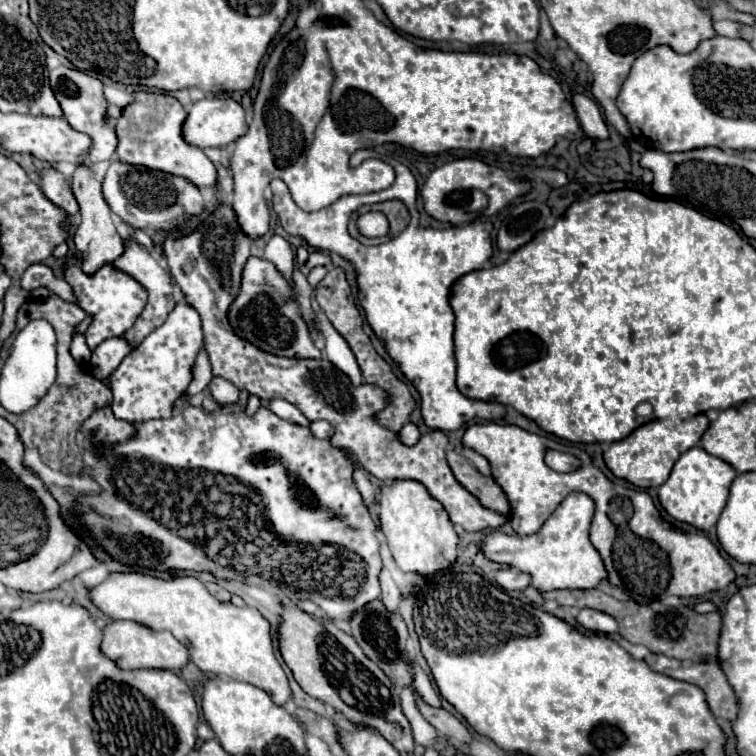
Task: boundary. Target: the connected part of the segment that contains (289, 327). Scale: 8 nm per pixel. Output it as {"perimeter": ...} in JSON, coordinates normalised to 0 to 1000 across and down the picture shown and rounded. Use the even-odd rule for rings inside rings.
{"perimeter":[[[328,341],[320,362],[320,381],[307,402],[304,410],[304,426],[320,447],[333,452],[336,458],[344,458],[347,463],[354,463],[365,471],[381,471],[381,474],[423,474],[423,463],[415,458],[410,447],[410,437],[405,423],[399,421],[392,397],[384,392],[373,392],[368,384],[389,384],[386,373],[370,365],[368,354],[354,347],[352,341]],[[368,370],[376,370],[365,378]]]}

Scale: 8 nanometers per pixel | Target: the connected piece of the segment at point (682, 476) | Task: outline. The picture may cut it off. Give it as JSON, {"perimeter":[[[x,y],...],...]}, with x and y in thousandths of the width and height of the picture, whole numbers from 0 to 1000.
{"perimeter":[[[918,590],[897,606],[897,611],[889,619],[886,632],[870,646],[870,659],[873,659],[873,667],[878,669],[878,675],[889,685],[915,693],[926,701],[937,701],[950,690],[950,685],[960,669],[963,648],[966,648],[966,640],[971,632],[974,632],[974,622],[963,611],[937,601],[926,590]]]}

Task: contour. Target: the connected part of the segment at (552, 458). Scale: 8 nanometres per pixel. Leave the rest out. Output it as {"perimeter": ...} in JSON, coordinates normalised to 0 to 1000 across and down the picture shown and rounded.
{"perimeter":[[[722,595],[720,611],[728,614],[728,619],[735,622],[735,624],[757,624],[757,622],[762,622],[767,616],[765,606],[759,606],[757,601],[738,598],[738,595]]]}

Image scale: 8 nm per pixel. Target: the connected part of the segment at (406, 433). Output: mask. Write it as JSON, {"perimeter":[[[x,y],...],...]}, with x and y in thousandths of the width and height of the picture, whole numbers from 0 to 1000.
{"perimeter":[[[534,561],[532,569],[526,571],[526,579],[532,582],[532,587],[548,590],[553,585],[553,579],[556,579],[556,571],[553,571],[553,566],[548,561]]]}

